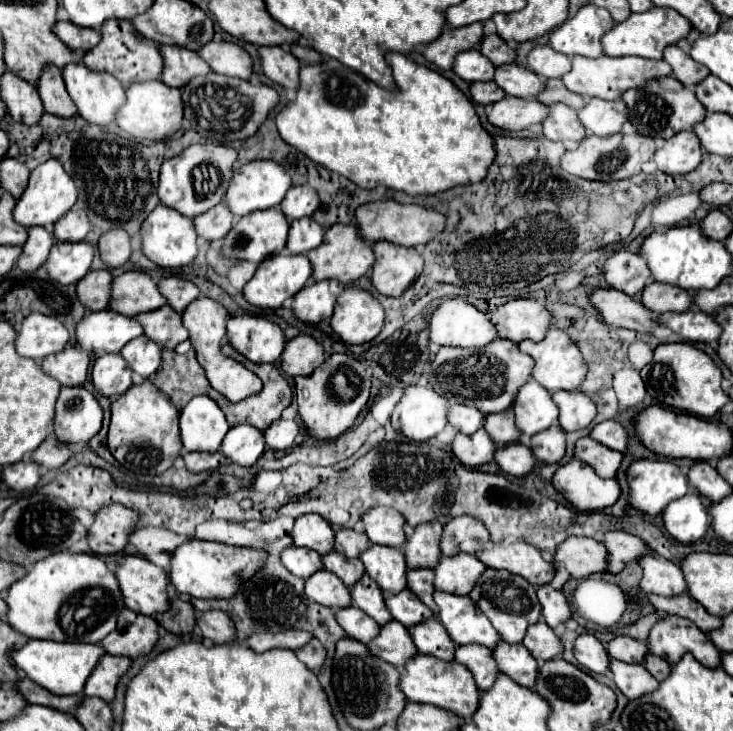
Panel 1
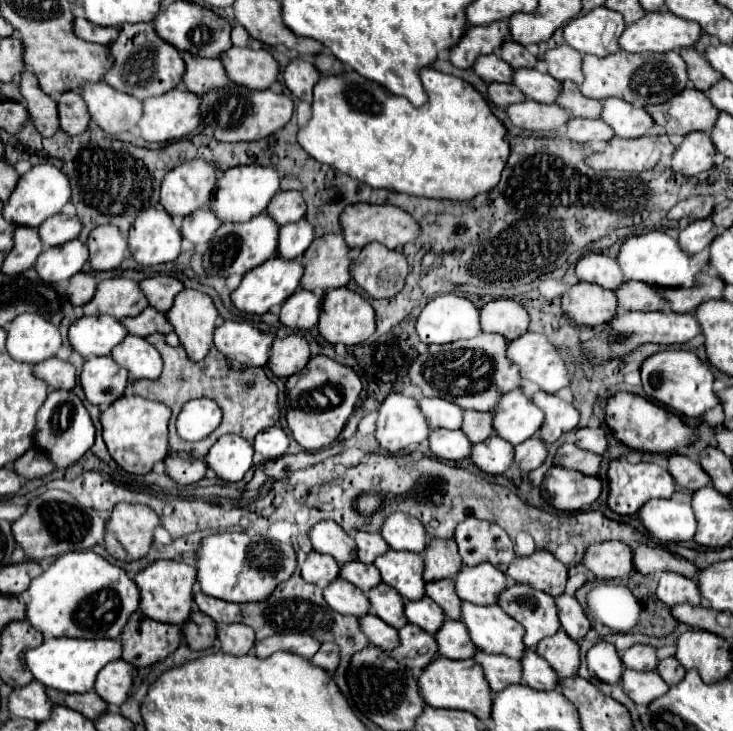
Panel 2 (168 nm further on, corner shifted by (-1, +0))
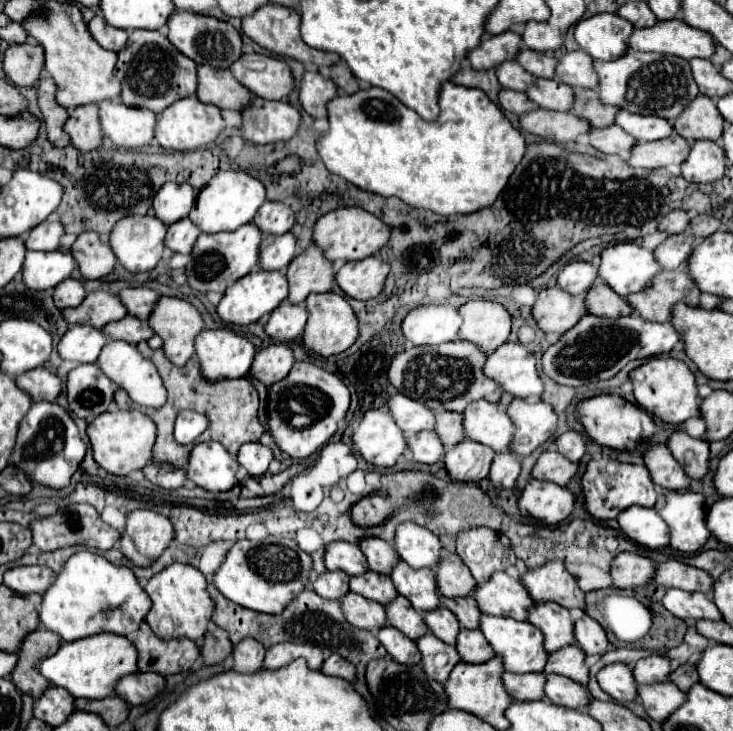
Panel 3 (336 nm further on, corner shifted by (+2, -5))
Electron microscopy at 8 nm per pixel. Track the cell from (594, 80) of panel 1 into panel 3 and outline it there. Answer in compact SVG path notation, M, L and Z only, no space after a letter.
M627 51L613 61L595 61L595 71L599 75L597 93L601 95L601 101L631 113L675 119L699 95L689 61L675 55Z

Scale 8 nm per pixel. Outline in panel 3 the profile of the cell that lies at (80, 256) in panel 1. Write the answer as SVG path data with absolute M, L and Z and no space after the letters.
M27 251L23 263L23 283L31 291L47 291L57 287L75 269L71 253L63 251Z

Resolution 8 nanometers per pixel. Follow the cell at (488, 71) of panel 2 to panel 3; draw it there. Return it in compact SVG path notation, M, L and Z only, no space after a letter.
M517 61L501 63L497 67L497 77L505 89L513 91L527 91L535 83L535 77L529 71L525 71Z

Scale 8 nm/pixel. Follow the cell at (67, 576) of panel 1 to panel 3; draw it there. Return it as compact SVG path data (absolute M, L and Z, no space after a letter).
M79 551L65 563L63 571L57 573L53 585L43 595L39 617L41 623L59 633L63 641L77 641L97 633L133 637L149 609L151 599L129 567L117 567L97 553Z

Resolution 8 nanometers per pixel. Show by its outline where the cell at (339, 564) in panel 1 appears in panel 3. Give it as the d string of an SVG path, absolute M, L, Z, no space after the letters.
M367 571L361 577L351 577L351 591L359 593L367 599L373 599L381 605L391 603L399 595L391 577L381 575L381 573L373 573L373 571Z

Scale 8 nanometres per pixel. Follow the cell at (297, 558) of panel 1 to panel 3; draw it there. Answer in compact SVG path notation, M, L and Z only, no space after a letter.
M327 571L313 583L315 591L325 599L341 599L349 593L349 575L343 571Z

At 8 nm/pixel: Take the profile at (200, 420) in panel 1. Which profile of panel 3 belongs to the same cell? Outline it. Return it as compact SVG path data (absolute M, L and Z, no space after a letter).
M183 411L179 417L177 417L177 423L175 423L175 439L179 443L191 443L195 441L205 429L209 427L209 421L205 421L205 415L201 413L195 413L195 411Z

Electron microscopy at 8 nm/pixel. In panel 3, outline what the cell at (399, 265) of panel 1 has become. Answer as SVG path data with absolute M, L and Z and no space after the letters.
M365 257L361 261L345 263L337 271L335 281L345 295L359 301L367 301L381 293L387 273L389 265L385 261L381 261L379 257Z

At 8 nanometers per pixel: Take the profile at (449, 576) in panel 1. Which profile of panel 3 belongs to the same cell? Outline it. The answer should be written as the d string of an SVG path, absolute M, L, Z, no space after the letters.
M507 573L493 575L489 583L475 589L473 597L483 613L511 617L517 621L527 621L529 609L535 605L527 587Z

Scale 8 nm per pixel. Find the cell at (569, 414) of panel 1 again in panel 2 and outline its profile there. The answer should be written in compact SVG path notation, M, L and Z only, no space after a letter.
M536 392L532 396L532 400L536 400L536 406L540 406L546 414L544 426L540 428L540 438L544 438L544 442L552 444L562 434L566 434L578 426L580 412L570 402L564 402L556 394Z

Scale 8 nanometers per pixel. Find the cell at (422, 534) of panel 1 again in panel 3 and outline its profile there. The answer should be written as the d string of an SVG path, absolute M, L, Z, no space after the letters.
M453 553L449 557L443 557L437 565L437 585L441 595L457 599L471 595L475 591L473 587L477 587L477 581L473 579L467 565L459 559L459 555Z

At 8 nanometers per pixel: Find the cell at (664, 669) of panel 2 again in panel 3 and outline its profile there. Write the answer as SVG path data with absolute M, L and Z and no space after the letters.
M687 663L687 665L681 665L679 669L675 669L669 677L681 691L689 691L697 681L699 681L699 673L697 673L697 667Z

